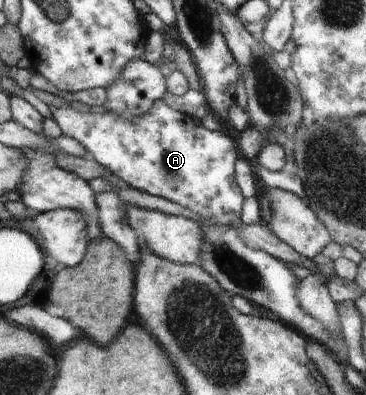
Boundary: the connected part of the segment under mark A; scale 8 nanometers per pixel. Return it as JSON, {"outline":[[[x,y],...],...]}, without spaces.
{"outline":[[[158,99],[156,104],[150,108],[150,112],[141,115],[134,114],[134,118],[124,120],[121,119],[121,114],[115,117],[108,113],[90,113],[89,110],[79,111],[70,105],[50,105],[49,109],[63,134],[77,140],[88,151],[88,155],[94,158],[99,165],[105,167],[108,172],[120,177],[125,183],[139,191],[165,198],[193,212],[192,219],[198,221],[205,230],[203,264],[200,267],[206,269],[210,276],[218,280],[226,292],[249,300],[264,312],[268,312],[272,319],[282,320],[284,325],[322,343],[342,362],[348,362],[347,347],[341,332],[334,335],[324,326],[323,322],[310,316],[300,306],[295,293],[295,286],[299,280],[291,270],[286,268],[285,262],[270,256],[270,253],[250,248],[239,235],[244,196],[236,184],[234,174],[234,162],[238,158],[236,142],[234,142],[235,135],[206,129],[201,119],[176,111],[161,99]]]}

